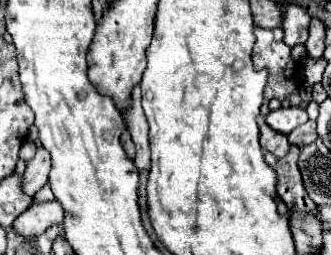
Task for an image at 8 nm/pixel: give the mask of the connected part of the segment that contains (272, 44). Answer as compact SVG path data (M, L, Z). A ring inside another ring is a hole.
M255 28L255 48L253 48L253 64L255 68L267 68L269 72L269 88L265 98L289 98L293 106L301 104L297 94L299 80L297 80L297 64L291 60L291 48L285 46L281 28Z

